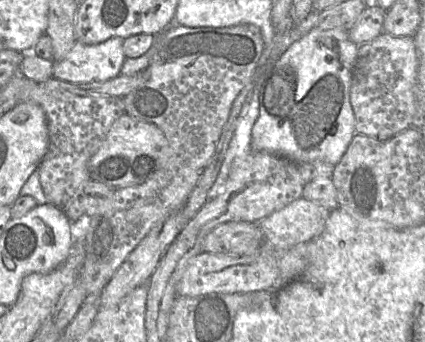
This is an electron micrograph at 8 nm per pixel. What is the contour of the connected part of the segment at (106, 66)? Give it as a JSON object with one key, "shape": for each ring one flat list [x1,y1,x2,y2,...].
{"shape":[[123,38,87,45,76,41,68,55,53,64,53,77,74,84,105,81,121,75,126,59]]}

